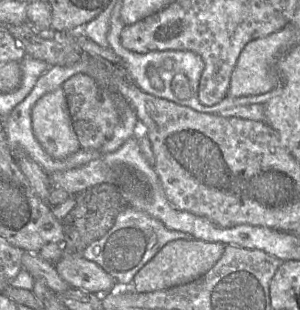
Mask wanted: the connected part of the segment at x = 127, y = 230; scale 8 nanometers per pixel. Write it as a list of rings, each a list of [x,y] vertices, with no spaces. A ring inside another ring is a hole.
[[[126,208],[116,219],[114,226],[100,240],[83,251],[83,258],[102,267],[121,287],[132,287],[136,274],[167,244],[177,240],[194,239],[190,234],[167,228],[161,221],[147,213]]]

